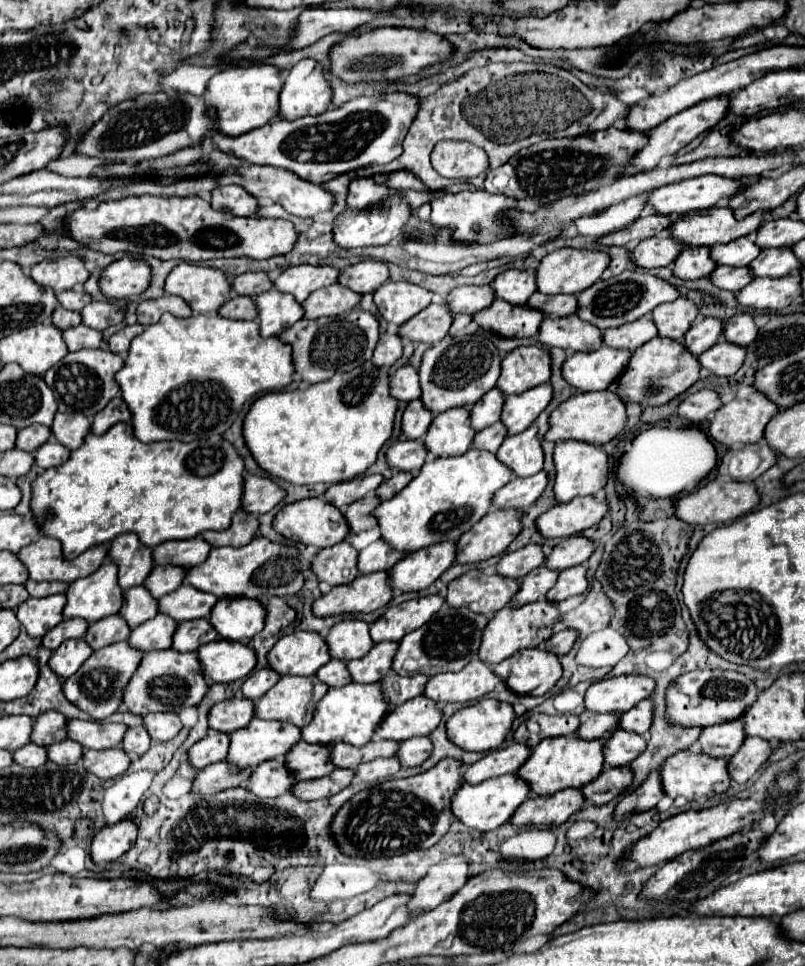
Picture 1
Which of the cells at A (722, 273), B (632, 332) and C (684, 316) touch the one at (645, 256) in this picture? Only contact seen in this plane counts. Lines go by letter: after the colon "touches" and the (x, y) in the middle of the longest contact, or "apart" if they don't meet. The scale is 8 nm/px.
A: apart
B: apart
C: apart

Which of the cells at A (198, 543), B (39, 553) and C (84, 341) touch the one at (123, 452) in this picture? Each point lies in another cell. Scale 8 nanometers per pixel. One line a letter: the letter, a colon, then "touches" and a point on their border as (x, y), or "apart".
A: touches (175, 539)
B: touches (61, 547)
C: apart

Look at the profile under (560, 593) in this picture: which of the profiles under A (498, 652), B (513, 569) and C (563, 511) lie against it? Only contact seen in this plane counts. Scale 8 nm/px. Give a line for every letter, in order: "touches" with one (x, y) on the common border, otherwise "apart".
A: touches (550, 601)
B: apart
C: apart

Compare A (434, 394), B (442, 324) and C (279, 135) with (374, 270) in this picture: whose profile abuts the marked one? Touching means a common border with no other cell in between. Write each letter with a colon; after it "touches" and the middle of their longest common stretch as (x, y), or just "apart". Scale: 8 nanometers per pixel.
A: apart
B: apart
C: apart

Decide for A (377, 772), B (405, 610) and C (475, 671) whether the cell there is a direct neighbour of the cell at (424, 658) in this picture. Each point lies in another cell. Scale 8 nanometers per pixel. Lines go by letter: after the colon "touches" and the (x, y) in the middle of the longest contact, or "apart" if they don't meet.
A: apart
B: touches (420, 625)
C: touches (453, 671)

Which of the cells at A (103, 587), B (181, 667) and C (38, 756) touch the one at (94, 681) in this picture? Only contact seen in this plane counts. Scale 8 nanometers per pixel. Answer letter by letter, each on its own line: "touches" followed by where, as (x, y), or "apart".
A: apart
B: touches (131, 677)
C: apart

